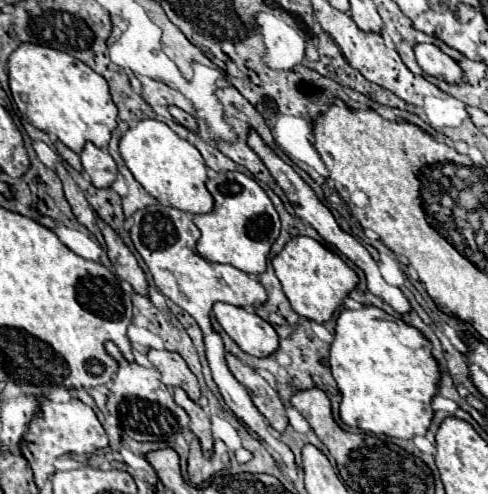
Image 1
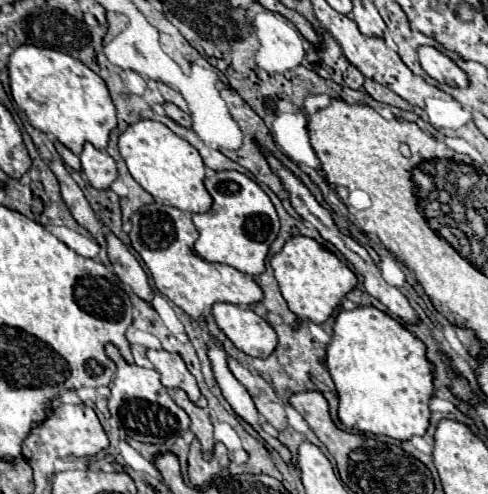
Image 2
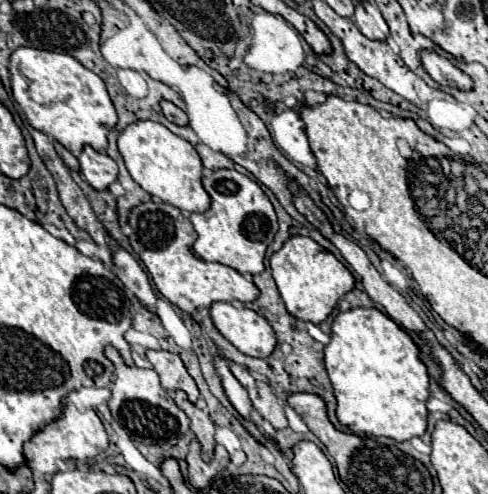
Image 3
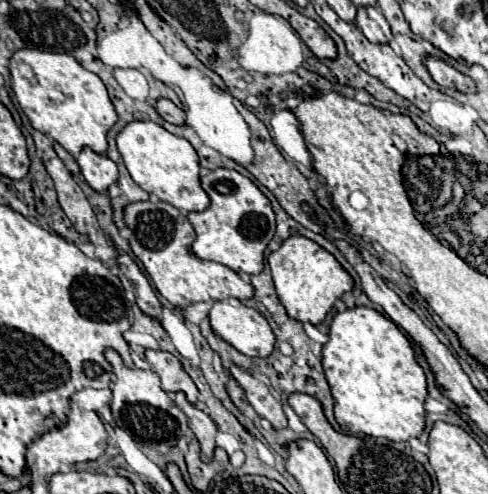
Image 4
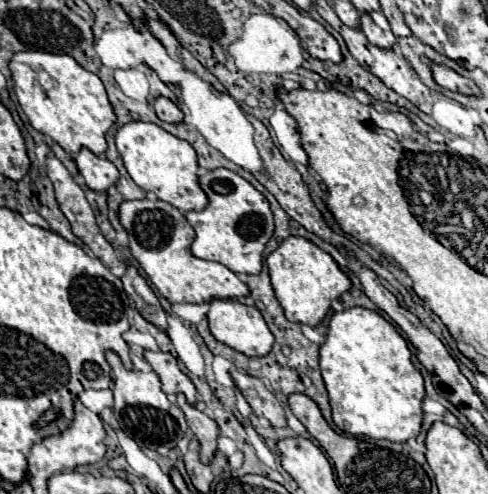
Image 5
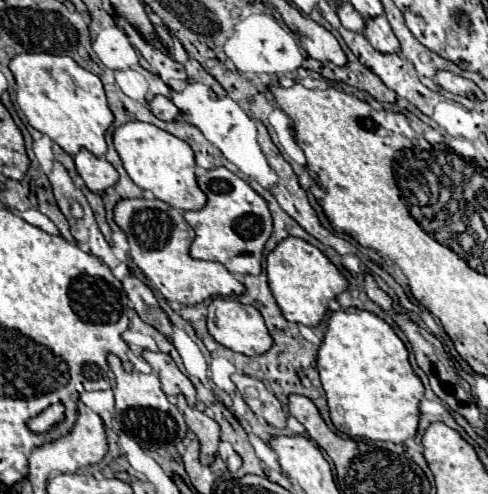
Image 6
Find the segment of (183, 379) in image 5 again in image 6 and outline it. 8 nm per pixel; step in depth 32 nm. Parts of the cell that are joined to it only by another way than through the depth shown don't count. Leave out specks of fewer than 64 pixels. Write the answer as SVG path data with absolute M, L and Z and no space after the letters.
M144 350L142 356L154 368L154 372L158 374L158 378L162 382L162 390L164 390L166 396L184 394L186 396L186 402L190 406L196 404L196 388L192 386L190 378L178 370L178 366L176 366L176 362L172 360L170 354Z

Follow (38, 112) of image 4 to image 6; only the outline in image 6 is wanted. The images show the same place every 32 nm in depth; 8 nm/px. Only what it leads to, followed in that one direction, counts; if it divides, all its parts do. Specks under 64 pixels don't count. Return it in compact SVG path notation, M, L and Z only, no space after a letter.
M24 52L14 56L10 70L16 80L18 106L32 128L48 134L70 156L76 156L80 148L90 150L94 156L104 156L104 134L112 126L114 114L108 108L104 86L96 74L78 66L70 56L46 52Z

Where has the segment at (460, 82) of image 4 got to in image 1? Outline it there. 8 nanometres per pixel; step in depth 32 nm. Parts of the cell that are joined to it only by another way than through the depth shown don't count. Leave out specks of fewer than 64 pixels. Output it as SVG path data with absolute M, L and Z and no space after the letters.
M416 44L414 56L426 74L440 78L440 80L446 80L446 82L452 82L452 84L460 84L460 78L462 78L460 66L450 56L446 56L438 46Z

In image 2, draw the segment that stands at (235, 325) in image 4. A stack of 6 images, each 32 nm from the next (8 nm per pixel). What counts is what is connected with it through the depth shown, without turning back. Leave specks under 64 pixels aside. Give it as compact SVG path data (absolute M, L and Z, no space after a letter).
M216 302L212 314L238 350L256 358L268 358L276 350L278 336L274 328L250 308Z

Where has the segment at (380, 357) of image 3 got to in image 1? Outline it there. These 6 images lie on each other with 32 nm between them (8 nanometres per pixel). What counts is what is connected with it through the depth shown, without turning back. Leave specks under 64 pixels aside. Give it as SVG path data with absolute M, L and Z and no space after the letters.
M376 306L342 310L336 322L334 342L330 346L330 368L342 392L340 418L344 424L356 426L364 432L370 430L374 434L386 434L394 438L412 438L418 434L426 434L434 418L432 398L438 392L440 368L436 358L432 356L430 340L418 328L414 328L400 316L386 314Z

